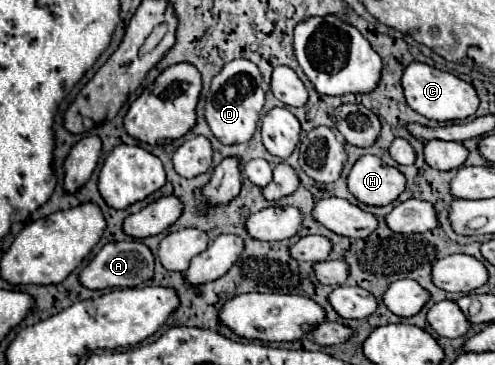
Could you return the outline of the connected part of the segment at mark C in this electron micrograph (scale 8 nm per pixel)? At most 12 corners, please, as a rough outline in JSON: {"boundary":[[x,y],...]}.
{"boundary":[[426,63],[402,75],[408,105],[434,121],[478,109],[470,83]]}

